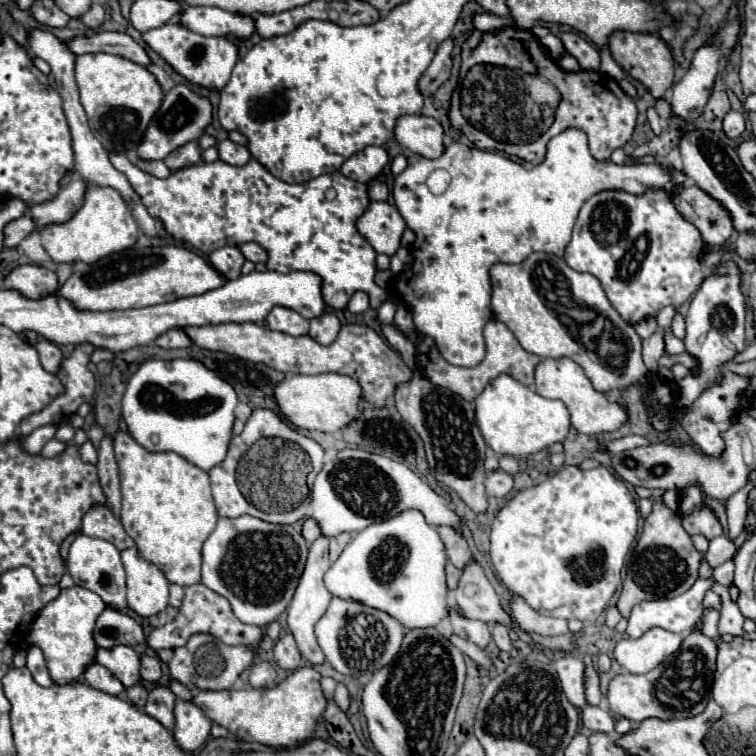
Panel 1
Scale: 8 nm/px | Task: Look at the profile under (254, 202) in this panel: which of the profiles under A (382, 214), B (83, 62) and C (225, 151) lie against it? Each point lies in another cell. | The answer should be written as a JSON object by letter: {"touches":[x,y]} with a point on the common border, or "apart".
{"A":{"touches":[360,232]},"B":{"touches":[117,152]},"C":{"touches":[234,165]}}

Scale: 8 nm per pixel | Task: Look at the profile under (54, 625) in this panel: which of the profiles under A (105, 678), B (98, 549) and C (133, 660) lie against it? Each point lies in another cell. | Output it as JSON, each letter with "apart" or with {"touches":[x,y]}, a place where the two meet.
{"A":{"touches":[84,669]},"B":{"touches":[94,593]},"C":{"touches":[94,654]}}

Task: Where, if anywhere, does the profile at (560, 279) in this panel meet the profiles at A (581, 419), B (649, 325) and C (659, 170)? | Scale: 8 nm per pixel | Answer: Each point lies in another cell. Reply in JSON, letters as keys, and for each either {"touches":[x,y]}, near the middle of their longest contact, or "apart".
{"A":{"touches":[582,369]},"B":{"touches":[637,333]},"C":{"touches":[512,262]}}

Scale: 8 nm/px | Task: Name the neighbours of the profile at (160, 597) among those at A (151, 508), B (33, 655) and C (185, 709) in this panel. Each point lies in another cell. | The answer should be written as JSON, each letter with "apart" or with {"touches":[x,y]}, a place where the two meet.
{"A":{"touches":[153,563]},"B":"apart","C":"apart"}

